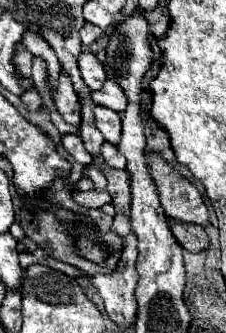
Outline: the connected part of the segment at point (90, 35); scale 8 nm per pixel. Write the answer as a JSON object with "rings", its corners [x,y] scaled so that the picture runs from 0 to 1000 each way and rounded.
{"rings":[[[381,66],[372,84],[354,90],[354,108],[363,108],[363,132],[372,132],[372,138],[398,138],[398,132],[407,132],[416,120],[434,120],[451,102],[460,102],[460,90],[442,90],[434,78],[416,78],[416,72],[398,72],[398,66]]]}

